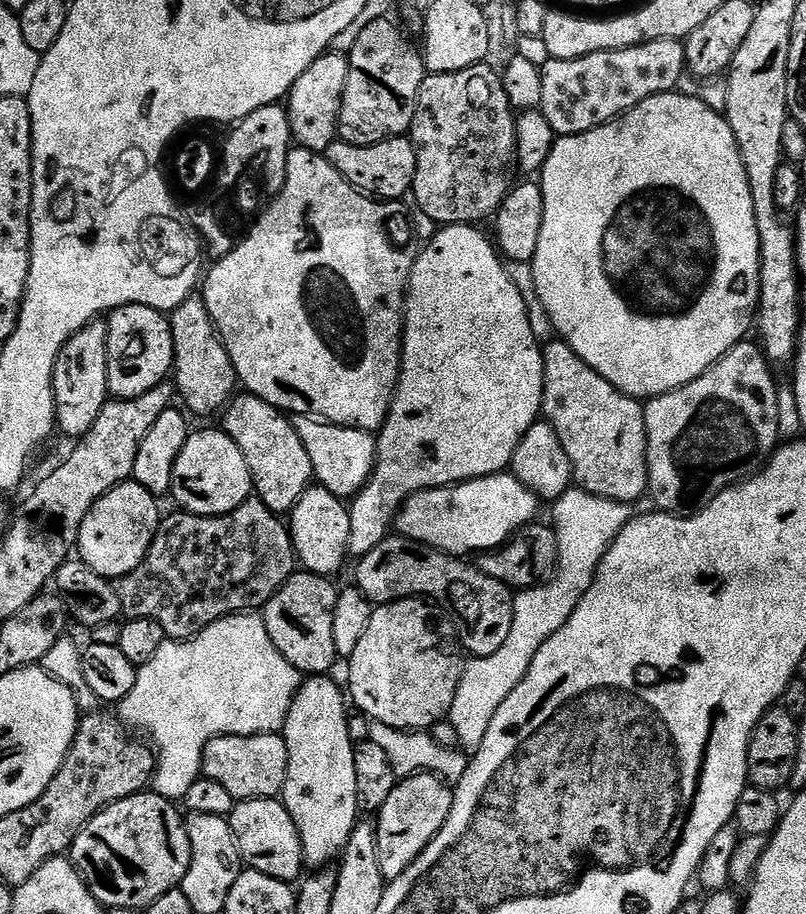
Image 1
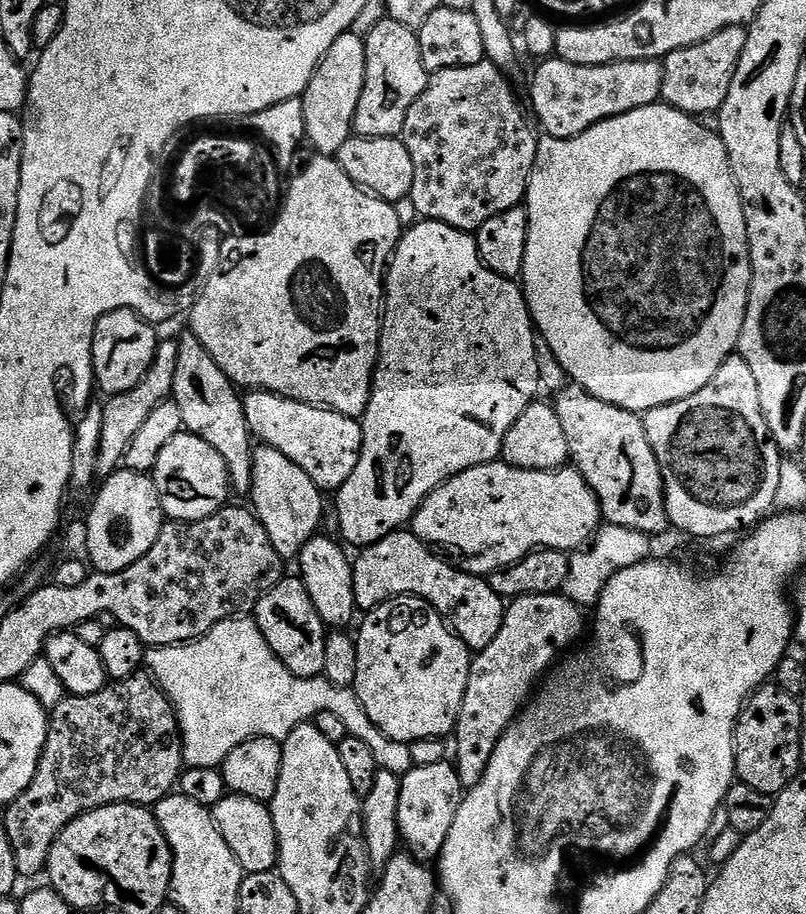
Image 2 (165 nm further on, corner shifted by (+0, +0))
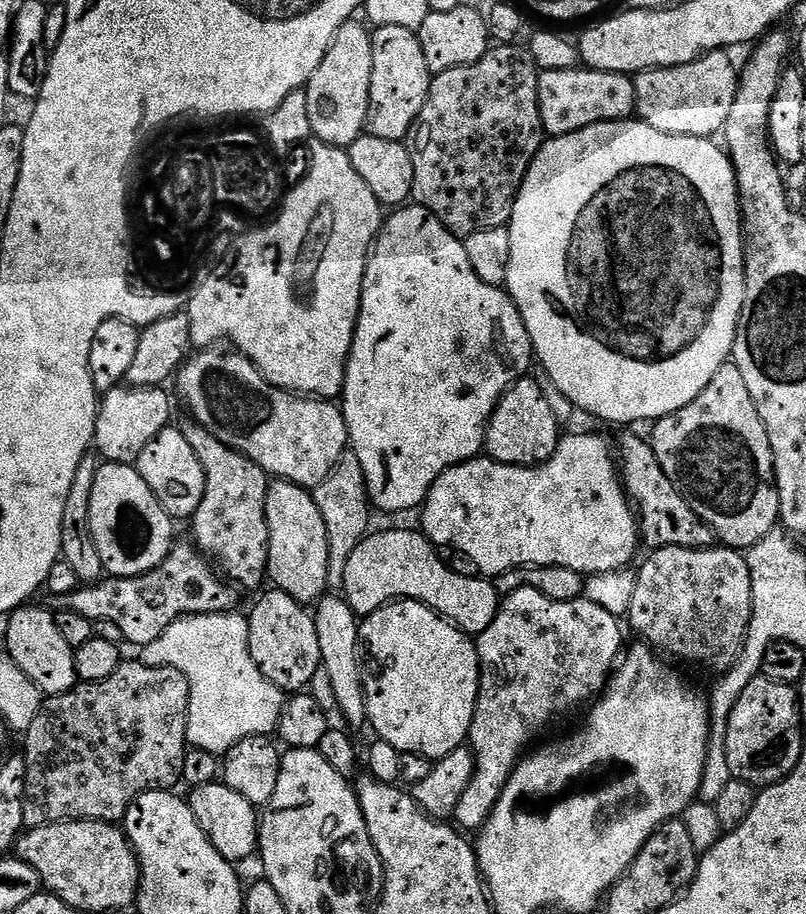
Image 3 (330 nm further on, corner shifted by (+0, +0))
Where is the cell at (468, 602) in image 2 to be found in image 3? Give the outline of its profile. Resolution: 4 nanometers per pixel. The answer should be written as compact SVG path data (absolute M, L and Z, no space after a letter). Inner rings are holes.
M392 528L389 532L373 531L365 536L350 556L342 595L360 618L377 612L383 604L394 600L417 600L475 638L490 626L490 622L494 622L502 597L491 579L475 574L463 576L447 568L439 555L443 556L423 531L407 532L404 528Z

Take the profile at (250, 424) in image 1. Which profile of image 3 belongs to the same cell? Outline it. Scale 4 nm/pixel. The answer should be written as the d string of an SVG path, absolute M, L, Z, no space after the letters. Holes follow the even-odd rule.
M273 479L266 494L266 526L270 534L267 579L273 580L279 591L290 594L299 604L315 605L329 591L330 542L313 493L289 480Z

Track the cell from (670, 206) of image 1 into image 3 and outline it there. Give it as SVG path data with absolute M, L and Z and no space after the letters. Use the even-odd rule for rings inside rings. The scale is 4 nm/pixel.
M629 118L626 120L615 120L605 124L595 124L589 128L583 128L577 132L571 132L569 136L558 136L549 139L540 147L540 152L534 158L530 170L524 179L522 190L516 199L514 214L511 222L506 225L510 234L510 266L508 267L508 282L506 291L512 297L512 301L518 306L522 314L522 322L526 322L526 330L530 334L532 351L539 367L552 379L554 386L570 398L570 402L581 413L589 412L592 416L597 416L600 420L609 420L612 424L632 424L635 420L648 420L655 422L661 420L663 416L674 414L678 410L685 408L718 374L718 370L723 364L729 363L732 347L736 344L736 331L740 329L740 315L744 309L744 225L740 214L740 192L736 189L736 172L732 168L732 161L728 158L728 153L723 147L720 148L711 139L702 136L679 136L678 134L666 134L662 130L654 130L654 126L644 123L639 118Z

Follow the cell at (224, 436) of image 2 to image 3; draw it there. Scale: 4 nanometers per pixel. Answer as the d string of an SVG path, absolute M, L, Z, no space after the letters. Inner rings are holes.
M191 418L185 420L185 424L182 424L184 437L186 442L190 442L190 446L194 446L194 454L198 454L198 460L202 462L202 468L206 474L206 494L196 513L190 517L193 536L191 539L209 560L218 565L219 571L233 585L241 589L242 587L256 588L260 583L265 583L268 571L270 534L266 526L266 494L270 477L262 470L262 466L258 466L241 452L236 452L230 446L226 446L226 442L220 442L218 438L214 438L210 430L206 430Z

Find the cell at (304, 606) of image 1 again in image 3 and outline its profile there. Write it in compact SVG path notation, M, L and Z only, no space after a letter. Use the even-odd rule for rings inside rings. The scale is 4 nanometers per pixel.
M271 590L256 605L248 617L248 641L250 658L262 670L262 674L285 694L296 694L307 689L314 674L321 668L318 650L316 617L305 605L299 604L290 594Z

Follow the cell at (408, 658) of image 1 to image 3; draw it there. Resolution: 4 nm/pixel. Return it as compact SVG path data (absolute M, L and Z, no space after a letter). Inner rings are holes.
M394 600L363 617L360 650L366 720L369 725L372 723L379 739L390 742L390 746L397 748L401 754L418 754L433 762L465 747L480 693L480 659L473 637L422 602Z

